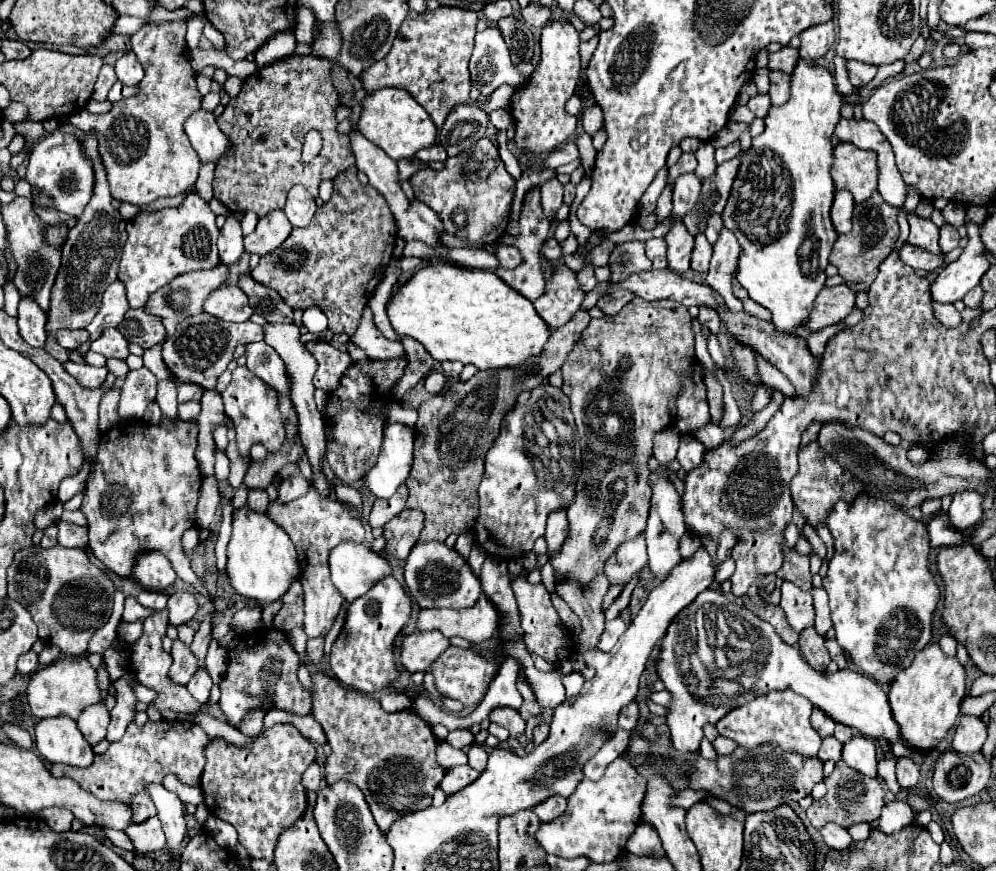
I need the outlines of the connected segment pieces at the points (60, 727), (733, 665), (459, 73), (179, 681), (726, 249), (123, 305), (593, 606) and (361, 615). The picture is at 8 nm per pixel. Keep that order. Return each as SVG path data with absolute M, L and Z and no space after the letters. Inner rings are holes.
M70 717L42 719L36 725L34 743L48 763L88 767L94 759L90 743L78 733L76 721Z
M706 589L702 591L694 603L690 603L688 607L684 607L676 617L674 621L668 625L666 629L666 635L660 643L660 653L658 653L658 659L656 659L656 673L660 677L660 681L664 683L666 691L670 691L672 699L668 703L668 715L666 715L666 725L672 733L672 745L678 753L682 755L690 755L692 751L698 751L700 747L700 739L704 737L702 735L702 727L706 723L712 723L712 721L718 721L722 719L726 713L730 713L734 707L738 705L744 705L746 701L762 695L762 693L768 693L772 689L776 691L786 691L786 689L792 689L794 693L806 697L814 707L822 709L830 719L834 719L836 723L842 723L842 725L848 725L852 729L856 729L858 733L862 733L864 737L868 739L878 739L878 737L884 737L888 741L898 741L898 727L894 725L894 717L890 717L890 707L888 707L888 701L886 701L886 693L882 691L882 687L876 683L876 681L870 681L866 675L862 673L856 673L852 669L840 669L836 673L826 673L826 671L816 671L812 669L804 657L800 655L800 649L796 647L790 647L786 645L778 635L774 635L774 627L770 623L762 623L762 619L754 617L754 613L750 613L748 609L744 609L742 605L738 603L732 603L728 601L728 597L720 591L714 591L714 589ZM714 609L722 609L726 611L726 615L734 615L734 621L740 621L740 639L744 641L750 641L750 649L742 649L742 659L734 659L734 661L728 661L728 665L722 665L720 661L716 661L716 651L714 651L714 657L712 657L712 663L710 663L710 657L702 651L700 647L706 647L708 641L704 637L704 633L708 633L708 625L706 625L706 611L714 611Z
M438 7L436 11L416 13L410 11L402 21L396 41L390 53L378 63L370 65L360 73L360 81L366 91L382 89L382 87L402 87L406 89L432 117L434 125L440 129L448 117L448 113L456 105L474 105L486 113L504 108L510 101L514 90L508 85L502 85L491 95L486 106L470 99L470 73L468 59L474 47L478 15L466 9L454 7Z
M174 641L170 655L172 655L174 663L168 671L168 677L176 685L188 685L190 677L196 673L196 657L190 653L190 649L182 641Z
M722 229L720 239L714 245L714 255L710 261L708 277L707 273L698 274L698 282L702 283L706 278L706 283L718 293L715 296L718 303L726 303L726 307L732 311L742 309L742 303L732 293L734 271L738 269L738 253L740 253L740 245L736 237L728 229Z
M120 281L110 283L108 289L106 289L106 293L104 293L104 297L102 297L102 305L100 305L96 317L94 317L92 323L86 327L86 331L90 333L90 339L88 339L86 343L82 343L80 347L76 347L74 351L84 357L84 355L88 353L88 349L90 349L90 343L92 343L94 339L98 339L104 329L116 327L116 325L122 321L122 317L124 317L124 313L126 313L128 309L130 309L130 307L128 307L128 301L126 301L124 285L122 285Z
M600 571L588 585L576 579L564 577L556 583L556 593L568 603L568 607L580 617L582 633L578 635L576 649L596 649L600 633L604 631L604 609L602 599L610 587L608 577Z
M392 577L380 579L374 589L350 603L346 613L346 623L332 647L330 667L334 677L350 689L378 695L392 689L392 681L398 677L398 669L392 659L392 645L400 629L408 623L412 611L412 601L406 589Z

